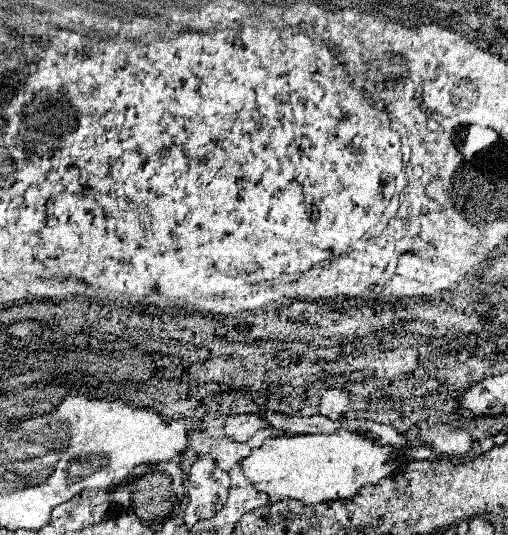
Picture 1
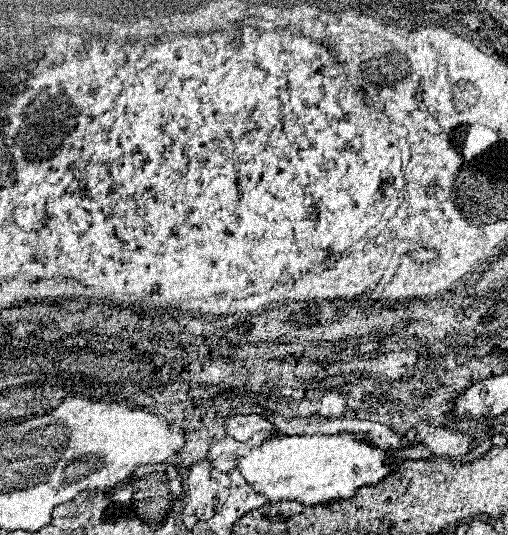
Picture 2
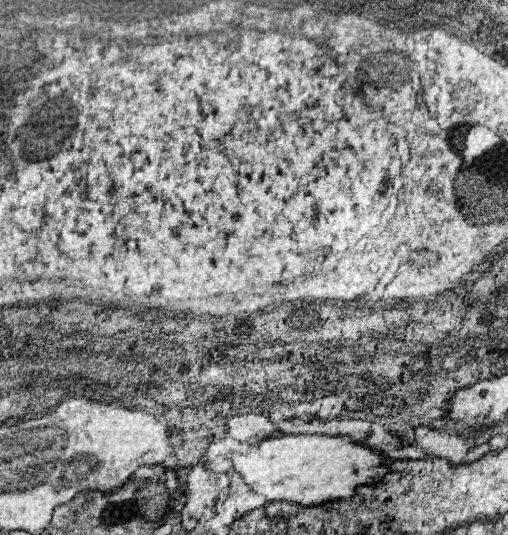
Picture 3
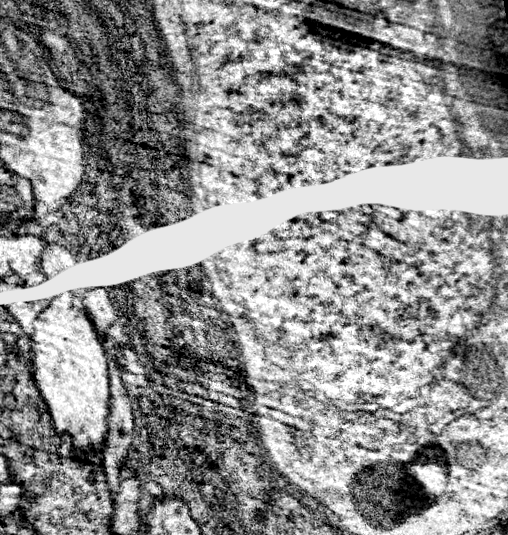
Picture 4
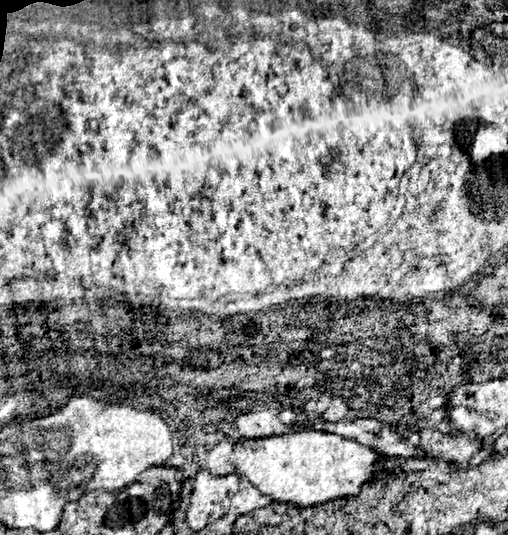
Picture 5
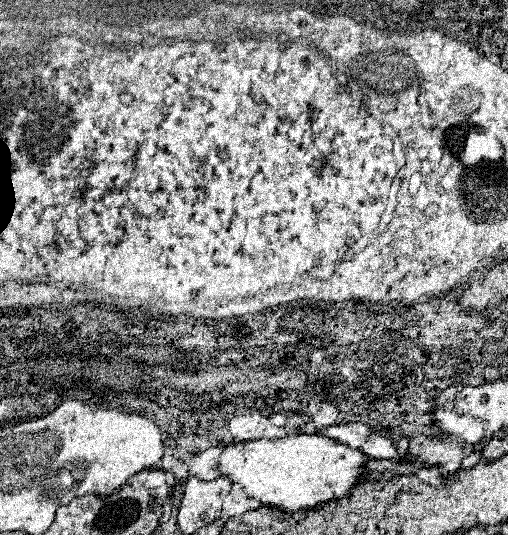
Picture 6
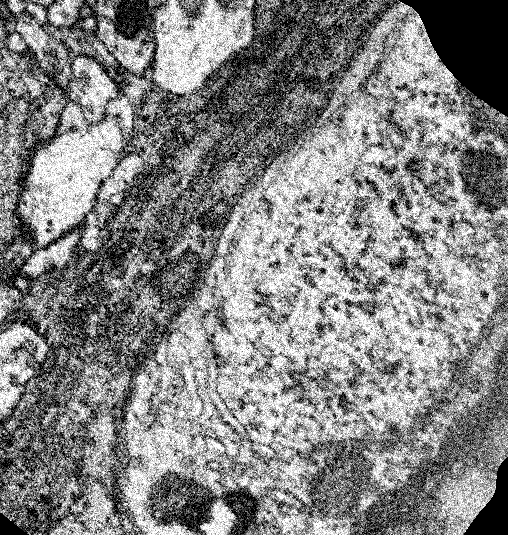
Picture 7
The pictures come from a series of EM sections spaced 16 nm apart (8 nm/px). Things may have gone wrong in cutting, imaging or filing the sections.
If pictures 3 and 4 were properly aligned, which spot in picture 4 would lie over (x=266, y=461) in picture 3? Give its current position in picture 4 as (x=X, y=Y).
(x=69, y=328)

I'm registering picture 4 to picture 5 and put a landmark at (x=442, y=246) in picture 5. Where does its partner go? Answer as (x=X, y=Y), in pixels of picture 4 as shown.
(x=316, y=452)

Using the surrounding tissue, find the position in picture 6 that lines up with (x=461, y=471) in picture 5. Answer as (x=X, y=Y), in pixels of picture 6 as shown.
(x=452, y=474)

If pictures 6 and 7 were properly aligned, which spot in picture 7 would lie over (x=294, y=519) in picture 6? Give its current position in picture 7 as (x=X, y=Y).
(x=26, y=155)

